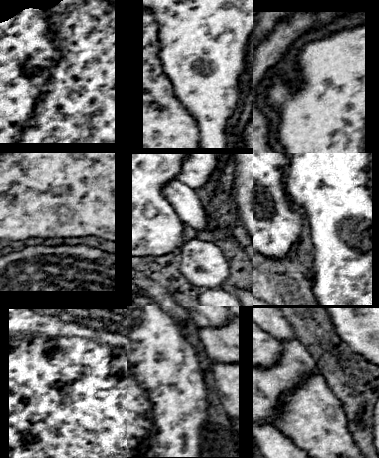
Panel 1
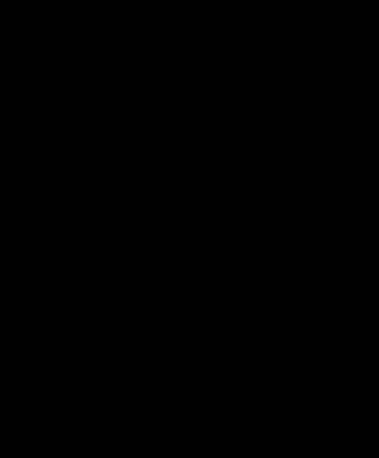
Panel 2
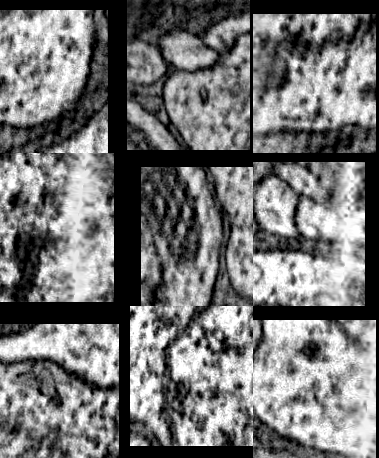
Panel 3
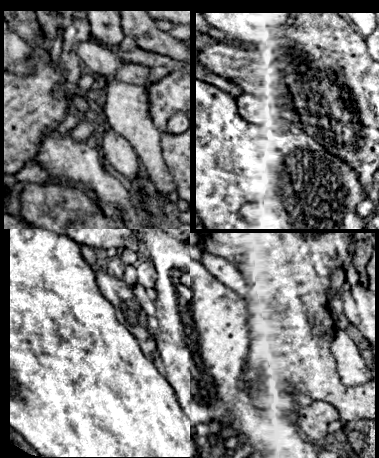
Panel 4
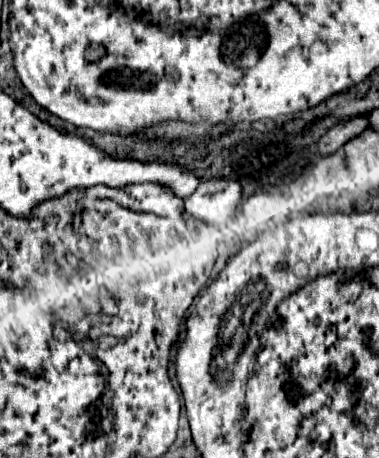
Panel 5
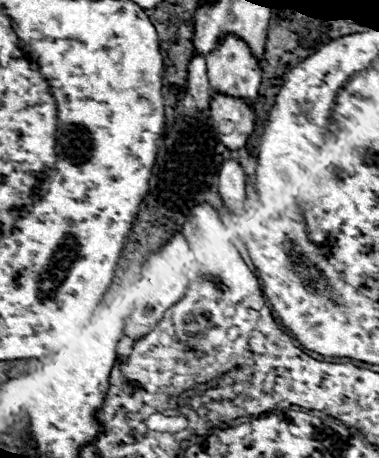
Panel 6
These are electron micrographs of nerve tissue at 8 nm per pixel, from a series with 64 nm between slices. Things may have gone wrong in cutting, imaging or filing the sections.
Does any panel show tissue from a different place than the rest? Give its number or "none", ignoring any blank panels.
4

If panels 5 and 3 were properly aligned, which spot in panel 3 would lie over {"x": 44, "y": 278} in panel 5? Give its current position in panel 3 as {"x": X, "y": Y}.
{"x": 95, "y": 441}

